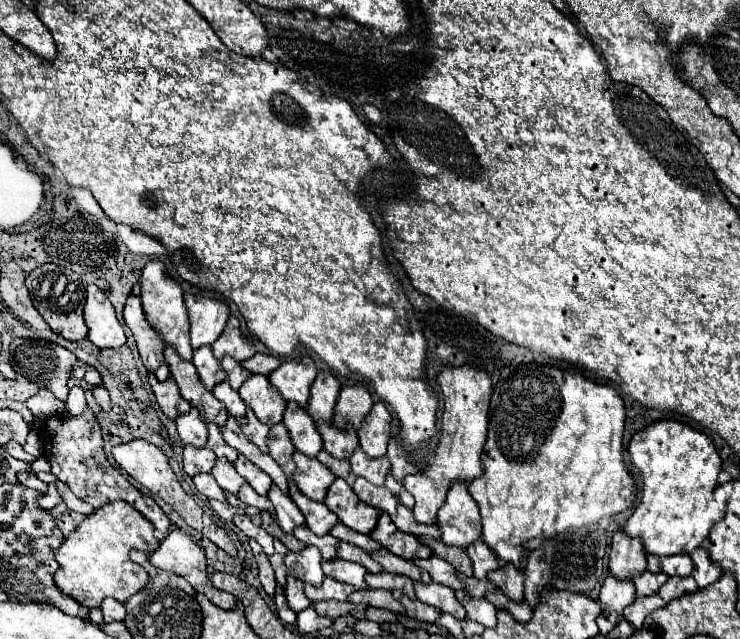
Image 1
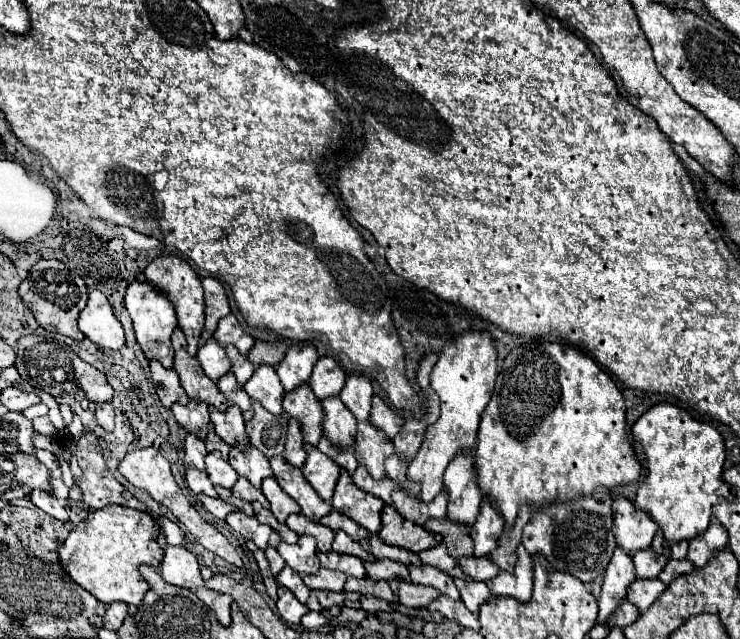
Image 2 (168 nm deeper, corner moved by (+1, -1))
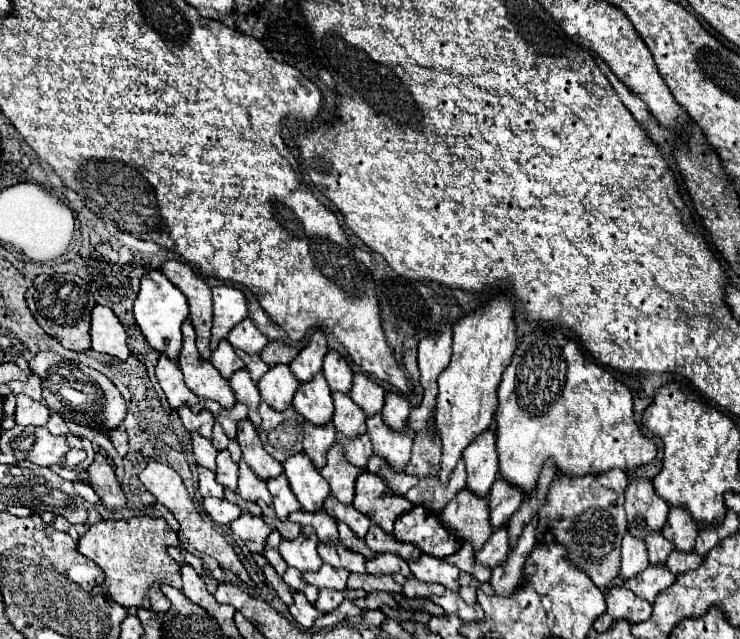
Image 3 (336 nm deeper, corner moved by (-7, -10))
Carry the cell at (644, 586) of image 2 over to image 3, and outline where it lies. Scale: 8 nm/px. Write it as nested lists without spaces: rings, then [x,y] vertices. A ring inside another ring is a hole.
[[[651,564],[647,566],[641,574],[635,574],[633,578],[629,578],[625,582],[625,586],[629,590],[633,590],[637,596],[645,598],[647,602],[653,602],[655,596],[669,588],[671,584],[675,582],[675,576],[669,572],[667,566],[661,566],[661,564]]]

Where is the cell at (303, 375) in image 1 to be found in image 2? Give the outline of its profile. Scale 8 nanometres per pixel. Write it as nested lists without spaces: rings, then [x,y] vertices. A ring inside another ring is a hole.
[[[299,343],[289,347],[285,359],[277,367],[277,375],[281,379],[283,389],[289,393],[301,387],[303,383],[307,383],[317,359],[319,355],[311,343]]]

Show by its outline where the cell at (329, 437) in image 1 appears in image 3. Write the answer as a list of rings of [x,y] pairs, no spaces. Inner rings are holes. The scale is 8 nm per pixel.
[[[333,394],[333,402],[335,402],[333,424],[337,432],[343,432],[347,438],[365,434],[367,414],[349,398],[349,394]]]

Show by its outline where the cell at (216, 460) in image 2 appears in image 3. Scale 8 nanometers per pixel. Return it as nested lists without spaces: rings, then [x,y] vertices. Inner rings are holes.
[[[221,450],[217,454],[217,468],[215,468],[215,474],[217,474],[217,482],[225,488],[231,488],[231,490],[237,490],[237,478],[239,478],[239,466],[231,460],[229,456],[229,450]]]

